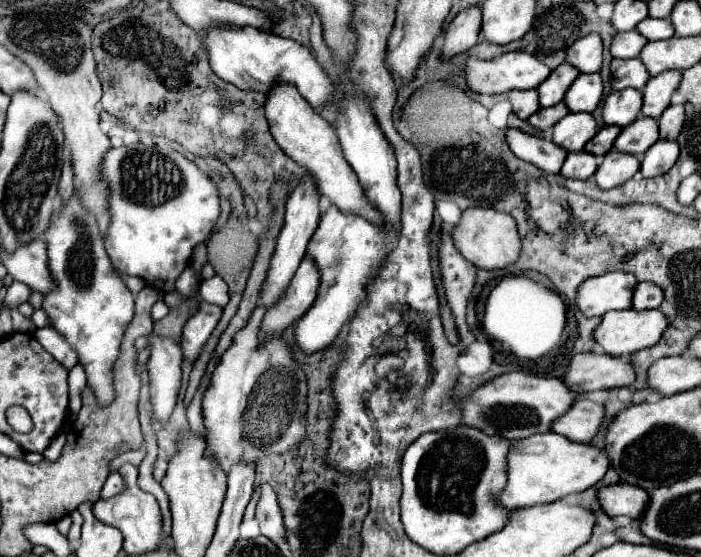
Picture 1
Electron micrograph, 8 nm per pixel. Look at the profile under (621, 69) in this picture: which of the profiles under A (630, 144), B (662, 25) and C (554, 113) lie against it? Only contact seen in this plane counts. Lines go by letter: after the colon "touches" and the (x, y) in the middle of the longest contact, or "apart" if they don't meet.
A: apart
B: apart
C: apart

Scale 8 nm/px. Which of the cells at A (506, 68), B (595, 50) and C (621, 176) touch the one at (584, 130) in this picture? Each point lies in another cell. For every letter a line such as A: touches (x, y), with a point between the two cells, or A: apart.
A: apart
B: apart
C: apart

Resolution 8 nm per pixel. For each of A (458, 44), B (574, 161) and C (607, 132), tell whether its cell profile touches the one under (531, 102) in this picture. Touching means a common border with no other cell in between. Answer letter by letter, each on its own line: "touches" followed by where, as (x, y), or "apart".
A: apart
B: apart
C: apart

